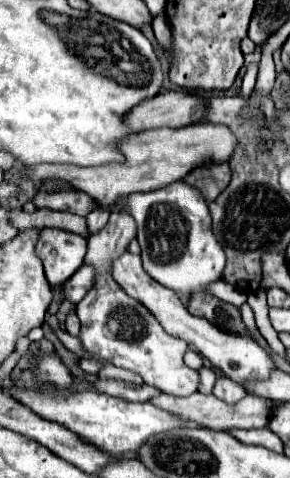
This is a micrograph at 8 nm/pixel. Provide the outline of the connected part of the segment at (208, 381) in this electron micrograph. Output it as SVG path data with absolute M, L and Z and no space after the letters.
M202 367L198 373L200 373L200 387L198 387L198 391L210 395L212 389L214 389L214 383L216 383L216 373L212 369L208 369L208 367Z

